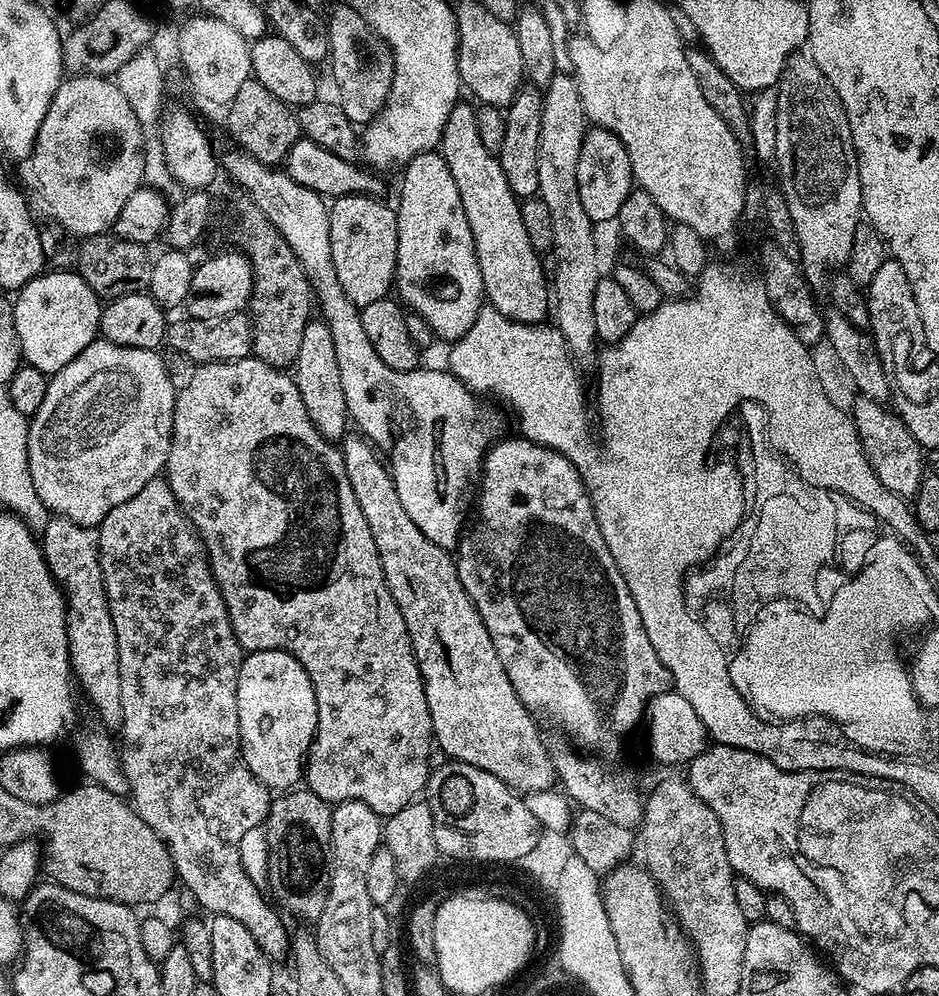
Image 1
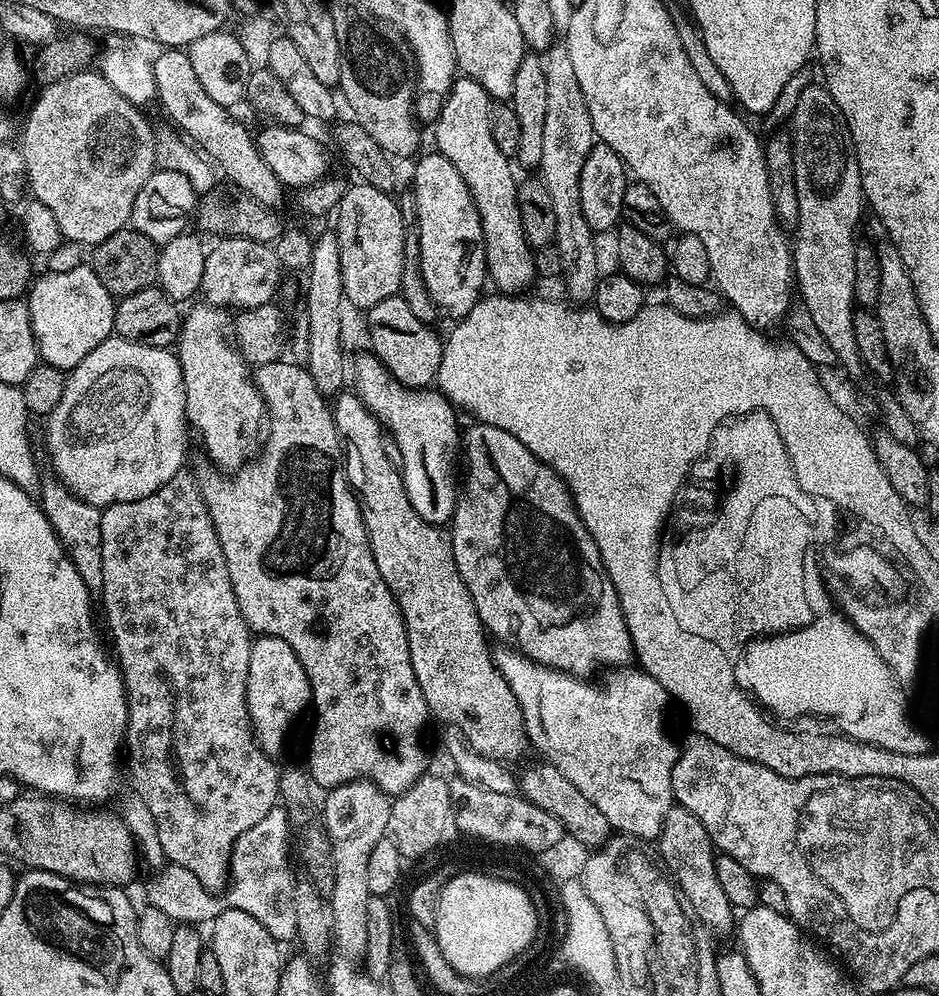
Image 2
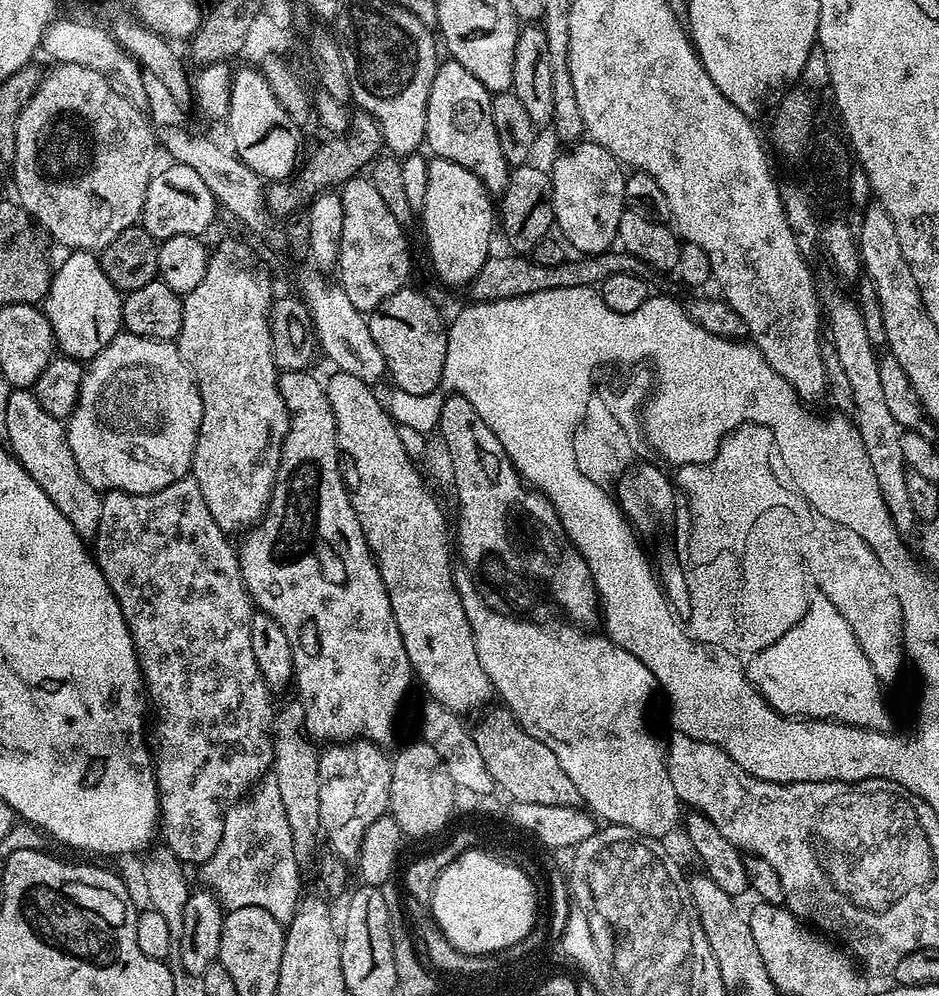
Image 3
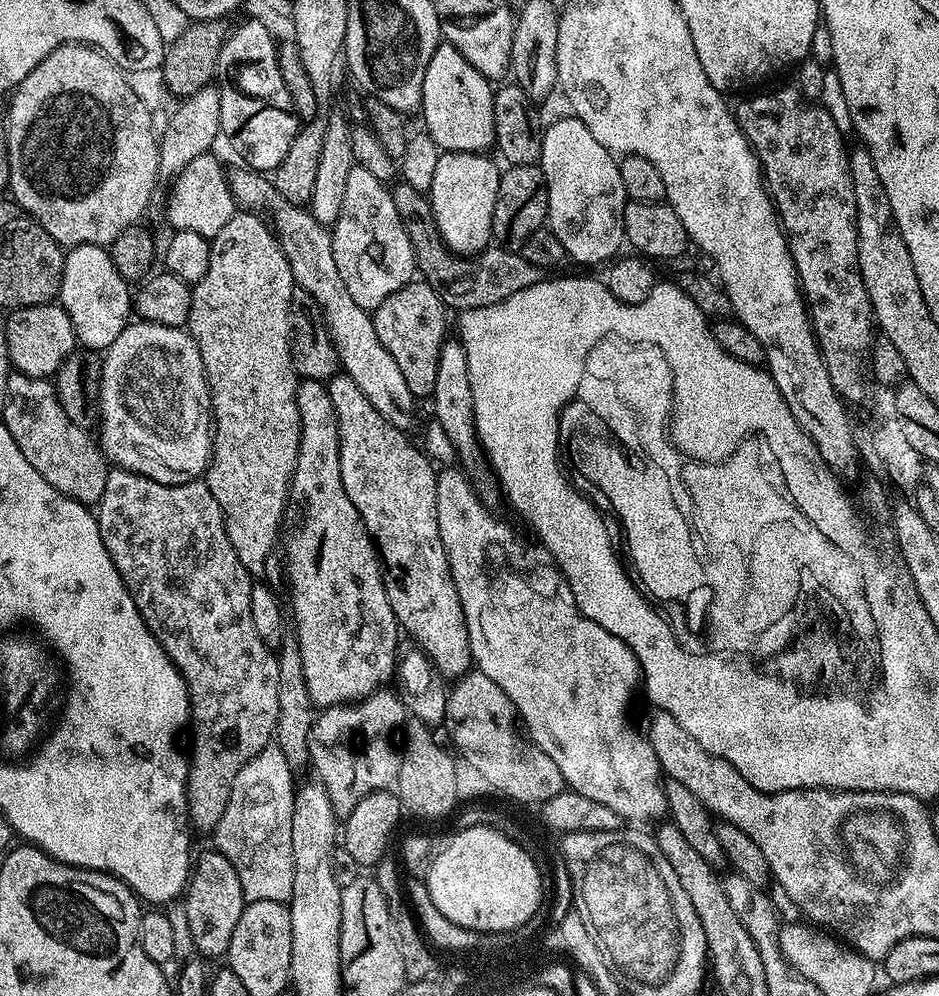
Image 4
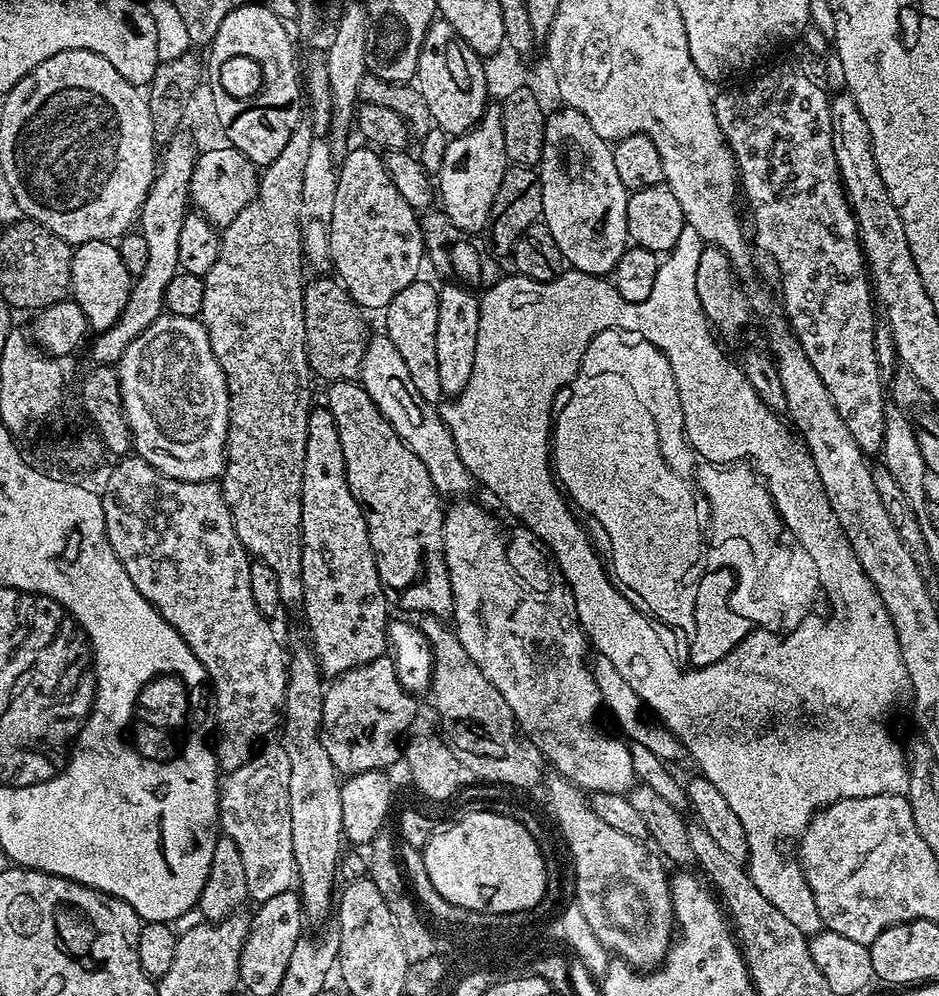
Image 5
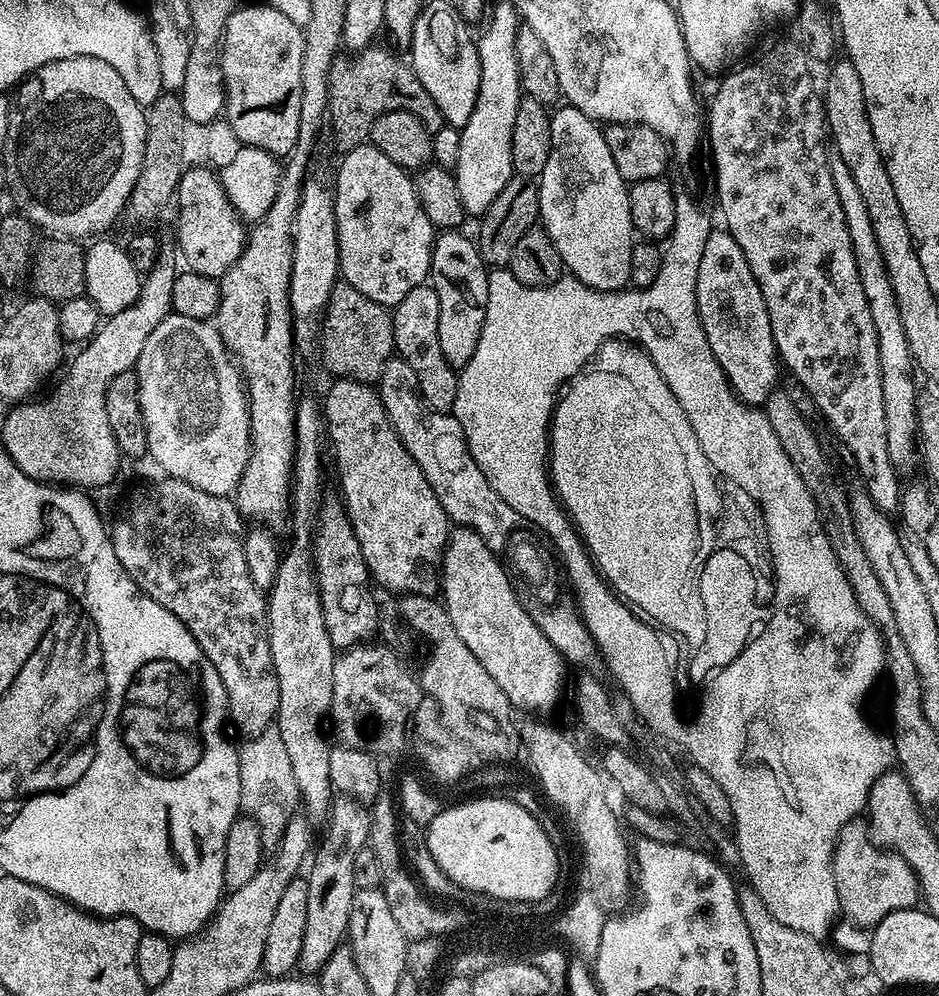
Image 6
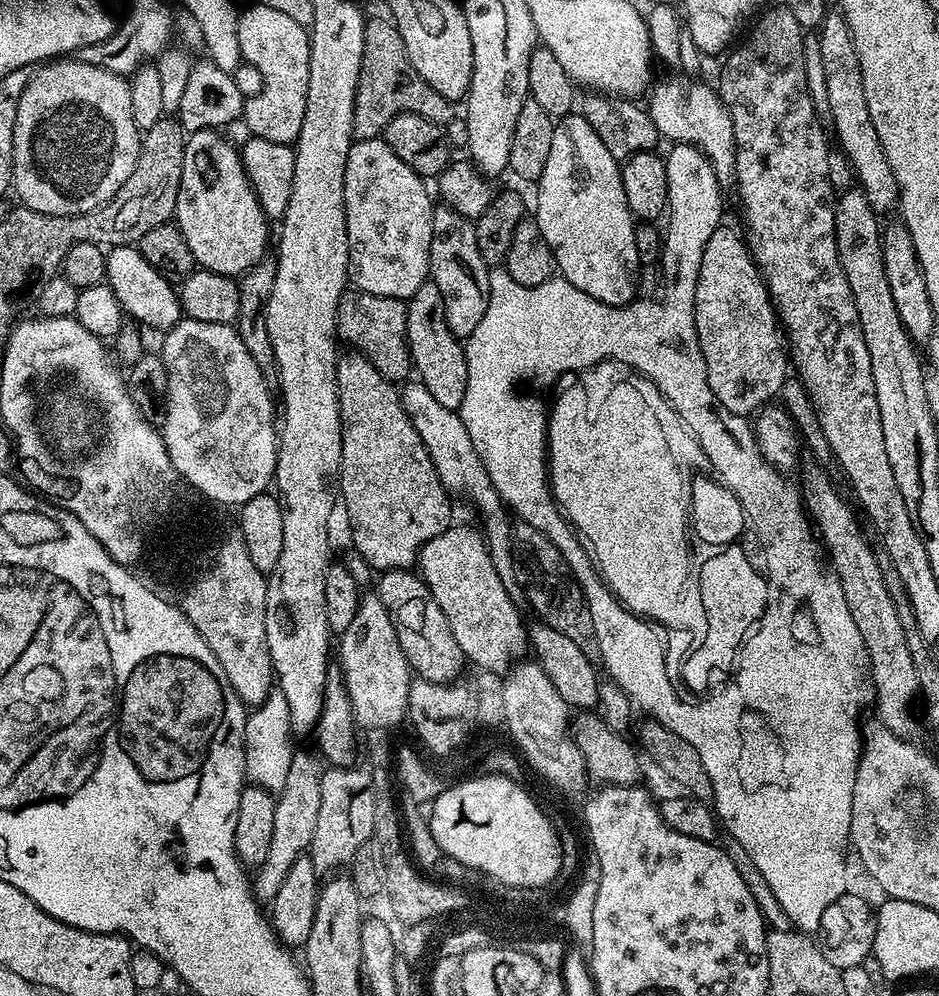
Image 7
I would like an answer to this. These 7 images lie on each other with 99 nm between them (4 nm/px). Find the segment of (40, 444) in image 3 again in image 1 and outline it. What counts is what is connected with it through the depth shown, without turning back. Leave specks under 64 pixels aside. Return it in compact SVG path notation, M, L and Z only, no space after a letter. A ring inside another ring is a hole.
M52 516L48 525L42 529L42 547L44 557L48 563L48 569L52 571L53 578L64 593L66 610L66 630L68 631L68 649L72 655L72 674L75 681L84 687L90 703L96 707L100 715L99 723L109 730L120 727L122 718L122 678L118 666L118 638L114 634L114 622L110 618L110 606L104 589L104 575L100 565L100 547L98 546L99 531L96 528L87 528L81 524L75 524L73 520L65 516Z

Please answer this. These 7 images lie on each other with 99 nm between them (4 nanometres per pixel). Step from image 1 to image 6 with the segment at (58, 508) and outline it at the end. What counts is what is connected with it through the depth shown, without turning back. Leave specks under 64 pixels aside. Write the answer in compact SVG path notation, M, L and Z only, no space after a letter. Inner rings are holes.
M175 314L166 317L162 322L158 322L154 334L150 334L150 338L146 338L146 347L143 348L142 354L138 357L134 371L136 379L140 381L140 409L142 410L144 425L148 431L147 455L156 459L157 466L164 471L161 473L182 482L190 482L190 486L198 486L198 490L206 490L206 494L231 497L240 484L242 474L246 470L246 462L252 453L252 427L250 426L248 393L244 377L232 353L228 351L228 345L224 343L219 330L216 329L215 323Z

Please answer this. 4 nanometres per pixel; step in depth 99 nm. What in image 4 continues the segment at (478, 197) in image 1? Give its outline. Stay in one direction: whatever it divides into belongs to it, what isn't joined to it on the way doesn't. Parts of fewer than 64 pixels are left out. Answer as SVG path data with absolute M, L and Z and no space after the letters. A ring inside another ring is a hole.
M442 42L434 50L430 58L430 66L426 66L426 78L422 78L422 98L420 99L419 111L424 112L423 131L434 138L436 145L445 152L482 152L487 153L496 142L494 130L494 95L493 85L458 50L447 42Z

